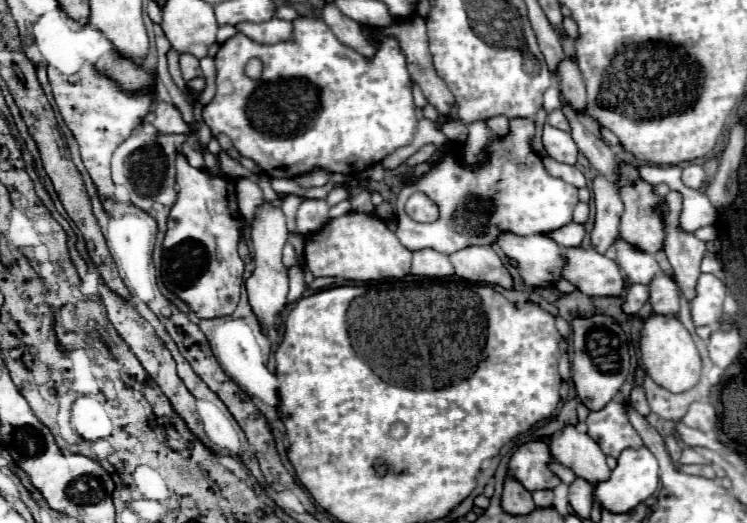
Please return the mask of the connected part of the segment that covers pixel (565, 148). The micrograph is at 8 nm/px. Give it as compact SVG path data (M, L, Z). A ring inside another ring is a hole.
M545 124L543 128L543 144L547 154L557 160L557 162L565 162L565 164L575 164L577 162L577 144L573 142L573 136L569 132L557 130L549 124Z

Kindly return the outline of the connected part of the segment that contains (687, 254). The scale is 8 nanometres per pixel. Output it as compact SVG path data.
M669 192L667 198L667 214L665 214L665 230L667 238L663 244L663 250L671 262L675 280L683 292L683 296L691 302L695 298L695 286L697 278L701 276L701 260L707 252L705 242L697 240L689 232L679 230L679 214L681 214L681 192Z

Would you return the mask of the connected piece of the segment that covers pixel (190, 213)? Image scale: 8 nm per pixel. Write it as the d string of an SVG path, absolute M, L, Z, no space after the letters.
M179 152L177 154L177 186L179 186L179 196L171 208L169 222L167 222L167 234L163 240L165 252L163 252L161 278L163 278L165 286L171 292L175 292L183 302L187 302L199 318L227 316L235 310L235 306L239 302L241 286L243 286L243 266L245 266L237 254L237 242L241 240L245 222L239 212L235 184L221 174L213 174L205 168L191 166L187 156Z

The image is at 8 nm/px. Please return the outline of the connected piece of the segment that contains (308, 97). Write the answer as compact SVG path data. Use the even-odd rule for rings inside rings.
M297 18L293 22L293 38L279 44L257 44L245 34L229 38L215 56L217 66L217 94L209 106L203 108L203 120L213 134L227 134L241 156L251 158L271 178L295 178L313 170L315 166L327 172L341 172L357 176L369 166L381 162L393 150L407 146L413 140L417 118L411 96L411 78L407 60L401 52L399 40L381 34L371 26L361 26L365 38L375 46L375 56L365 58L353 48L341 44L321 18ZM251 58L263 62L259 80L249 80L243 74Z

